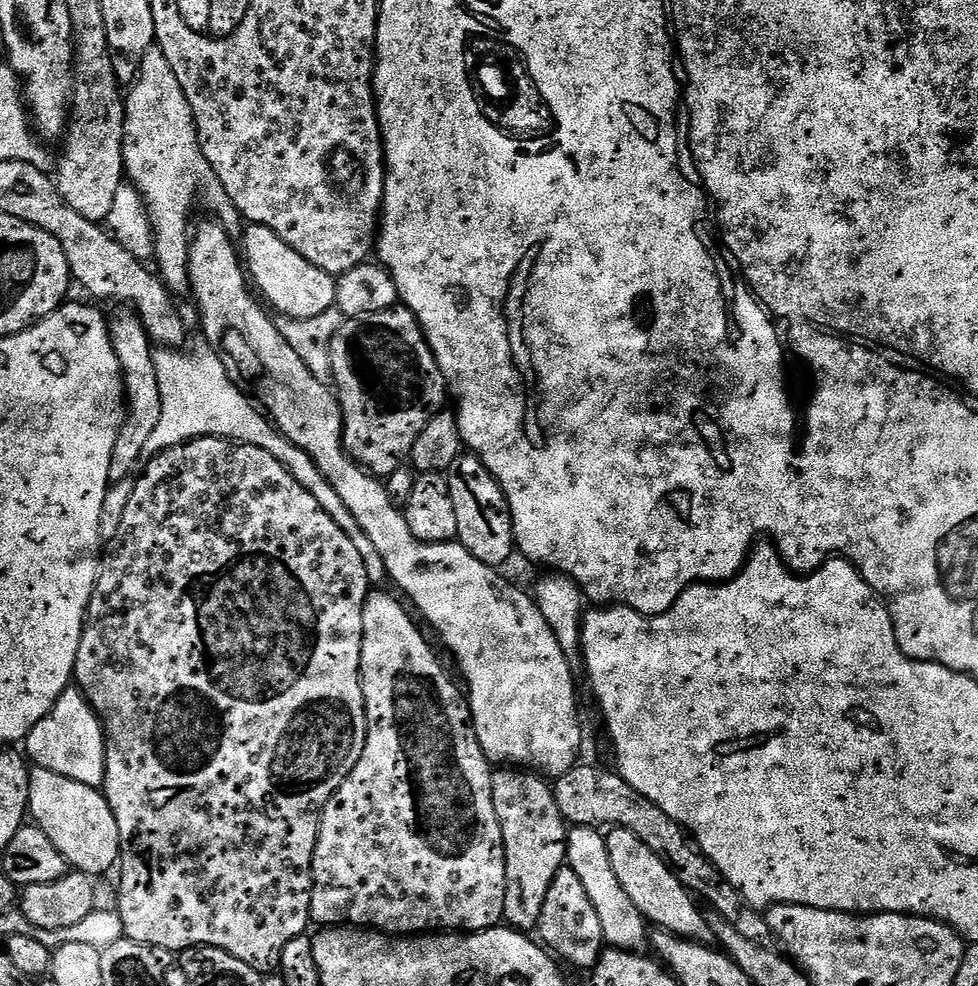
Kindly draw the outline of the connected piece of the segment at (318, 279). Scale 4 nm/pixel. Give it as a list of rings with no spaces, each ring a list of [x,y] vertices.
[[[253,224],[245,229],[242,252],[246,257],[246,272],[258,292],[260,287],[259,295],[269,305],[272,303],[278,311],[284,312],[280,314],[288,318],[310,318],[334,307],[336,277],[306,262],[306,258],[302,258],[302,254],[298,254],[289,244],[282,242],[282,238],[274,234],[274,230],[261,224]]]

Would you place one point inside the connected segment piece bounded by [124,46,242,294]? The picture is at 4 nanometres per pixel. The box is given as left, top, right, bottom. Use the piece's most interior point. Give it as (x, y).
(162, 158)

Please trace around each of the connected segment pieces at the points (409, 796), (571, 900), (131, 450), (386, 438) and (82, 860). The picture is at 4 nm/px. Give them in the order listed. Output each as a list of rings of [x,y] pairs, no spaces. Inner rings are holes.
[[[384,590],[369,591],[366,606],[362,610],[362,654],[360,655],[360,681],[368,715],[368,737],[366,750],[358,758],[358,766],[350,770],[346,782],[326,802],[320,814],[320,833],[314,850],[312,863],[312,897],[310,914],[320,926],[355,926],[387,932],[393,936],[413,934],[467,934],[485,932],[503,921],[506,902],[506,858],[502,830],[498,814],[494,814],[492,797],[493,765],[484,756],[475,730],[472,729],[472,709],[465,693],[456,689],[454,681],[448,677],[448,668],[438,662],[433,645],[428,645],[426,637],[420,633],[421,625],[412,621],[413,613],[403,608],[394,597]]]
[[[560,868],[554,882],[550,882],[550,891],[546,893],[546,906],[542,906],[538,936],[543,947],[559,957],[565,965],[568,963],[576,968],[591,970],[600,961],[600,953],[606,948],[602,922],[598,922],[598,914],[594,911],[590,898],[586,898],[586,889],[572,868]]]
[[[124,306],[116,317],[111,317],[110,331],[114,352],[118,354],[120,371],[124,373],[126,419],[120,426],[118,442],[114,442],[114,458],[110,458],[110,481],[127,480],[145,459],[144,451],[153,443],[158,422],[162,418],[162,390],[158,390],[158,370],[154,366],[156,352],[142,326],[139,316],[131,307]],[[140,460],[140,461],[139,461]],[[136,463],[137,468],[136,468]],[[136,468],[136,469],[135,469]]]
[[[397,306],[395,308],[387,308],[386,310],[378,310],[378,314],[362,314],[361,316],[345,319],[344,325],[337,330],[336,337],[332,340],[331,348],[328,349],[328,359],[330,361],[330,369],[332,368],[332,376],[336,379],[334,388],[339,395],[340,409],[344,415],[344,446],[348,455],[361,468],[368,469],[377,478],[392,476],[411,457],[412,447],[418,442],[418,436],[422,434],[422,430],[426,430],[426,426],[439,412],[445,411],[446,404],[444,404],[444,399],[447,401],[450,396],[448,386],[444,382],[442,370],[426,342],[424,331],[420,328],[418,318],[409,308]]]
[[[33,767],[28,810],[31,819],[36,819],[33,820],[35,827],[42,829],[46,838],[54,842],[62,858],[66,858],[69,869],[100,878],[117,867],[121,850],[120,831],[116,815],[110,810],[100,788],[91,788],[82,782],[74,782],[74,778]]]

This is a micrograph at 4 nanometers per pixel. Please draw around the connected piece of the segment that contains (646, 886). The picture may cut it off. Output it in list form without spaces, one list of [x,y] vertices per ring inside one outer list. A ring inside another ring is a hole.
[[[613,827],[605,835],[604,841],[610,854],[610,866],[614,866],[618,883],[621,884],[622,890],[626,890],[630,902],[638,906],[649,925],[665,932],[673,932],[683,940],[697,944],[713,943],[714,937],[708,919],[703,911],[700,913],[701,905],[697,897],[689,892],[686,886],[682,886],[678,878],[674,878],[670,866],[666,866],[666,862],[662,862],[662,858],[658,858],[658,854],[654,854],[654,850],[650,850],[650,846],[642,842],[642,838],[638,838],[638,834],[625,828]]]

